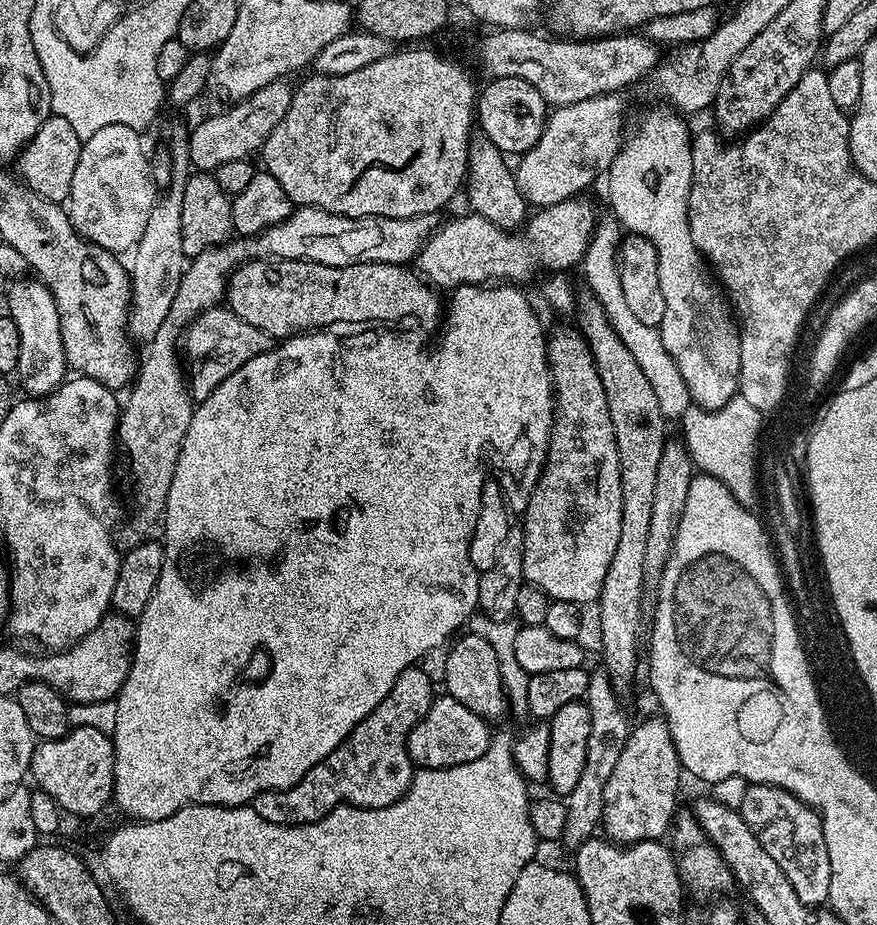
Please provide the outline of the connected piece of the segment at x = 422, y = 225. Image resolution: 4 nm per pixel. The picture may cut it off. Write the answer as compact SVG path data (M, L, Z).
M297 207L282 223L270 226L265 232L247 238L232 238L216 248L191 257L186 271L181 278L181 285L170 305L170 312L162 322L152 341L146 344L148 353L144 361L139 361L138 371L127 393L128 401L123 401L122 411L118 416L118 444L128 451L128 468L132 471L132 525L128 532L134 538L148 538L157 531L164 519L166 498L170 494L170 482L174 478L174 466L178 462L178 454L182 450L182 438L186 438L186 430L190 427L190 418L194 407L194 399L190 391L186 372L176 365L176 347L181 347L182 333L195 322L206 310L217 307L225 299L233 272L249 260L309 260L322 266L354 266L355 264L402 264L415 261L429 236L438 228L435 215L411 216L410 218L382 218L381 216L363 216L350 218L327 212L321 208Z

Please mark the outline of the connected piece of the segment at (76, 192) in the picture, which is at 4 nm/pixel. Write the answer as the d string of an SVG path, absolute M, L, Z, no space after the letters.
M102 126L80 145L78 167L74 170L74 182L70 182L70 194L66 211L76 233L84 239L117 254L128 254L142 238L149 221L151 208L156 206L158 189L152 183L149 153L140 141L141 133L130 126Z

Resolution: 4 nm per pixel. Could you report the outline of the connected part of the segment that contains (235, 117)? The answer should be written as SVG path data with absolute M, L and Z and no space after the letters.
M287 79L270 82L245 100L233 103L229 112L208 116L196 129L192 128L188 138L191 167L196 172L212 174L222 162L247 160L253 155L251 152L259 153L274 126L278 126L286 110L290 110L294 88L288 83Z

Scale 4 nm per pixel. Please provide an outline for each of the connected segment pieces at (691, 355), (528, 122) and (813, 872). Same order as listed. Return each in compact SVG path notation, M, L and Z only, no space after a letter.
M675 110L648 112L640 125L621 143L620 153L614 158L606 173L608 180L608 204L620 219L625 233L641 236L658 250L658 283L662 285L662 298L666 302L666 314L662 314L660 337L662 346L674 358L674 366L682 374L695 405L708 411L720 410L737 395L740 382L740 328L734 319L733 309L710 271L703 252L694 246L690 234L690 186L692 185L692 138L683 115Z
M492 78L488 85L481 87L476 102L476 120L479 131L498 150L505 154L523 154L536 145L538 138L542 138L544 123L548 121L550 106L530 86L530 82L522 82L522 78Z
M756 782L746 790L746 798L742 798L742 806L738 811L743 820L749 822L768 820L758 828L762 846L766 846L766 854L770 854L770 858L781 862L796 860L794 876L797 881L821 880L821 882L827 882L831 880L830 854L826 846L820 813L816 809L803 804L797 796L786 790Z

